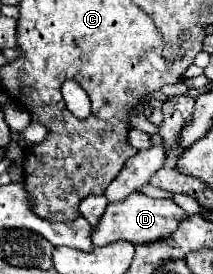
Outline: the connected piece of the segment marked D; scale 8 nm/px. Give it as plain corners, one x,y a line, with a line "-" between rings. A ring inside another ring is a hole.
135,192
133,196
127,196
123,202
109,204
99,226
93,228
93,244
95,246
107,246
117,240
129,240
135,244
151,244
153,240
163,240
165,236
171,236
177,230
177,224
185,220
185,210
175,204
171,198
159,200
149,198
141,192

